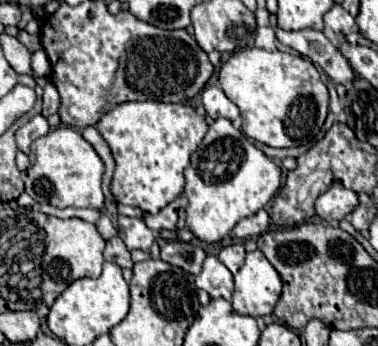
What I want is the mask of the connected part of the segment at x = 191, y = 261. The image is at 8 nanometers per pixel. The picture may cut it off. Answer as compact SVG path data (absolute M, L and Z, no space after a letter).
M167 241L161 247L161 259L181 267L187 273L197 275L201 271L201 265L205 261L205 251L193 243L183 243L183 241Z

